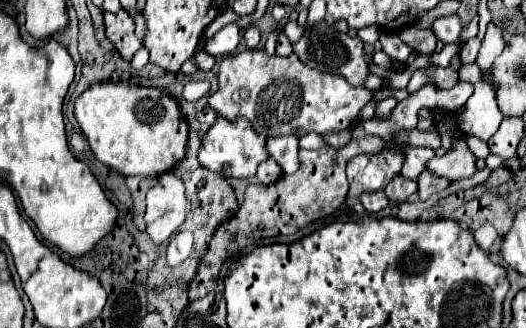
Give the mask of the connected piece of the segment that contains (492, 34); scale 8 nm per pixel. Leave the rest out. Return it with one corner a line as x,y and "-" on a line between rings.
488,23
488,29
486,29
486,35
482,39
482,47
478,51
478,67
482,71
482,81
488,83
488,77
492,75
490,67
494,65
492,61
504,51
504,45
506,45
506,39
504,39
504,33
494,25
494,23

